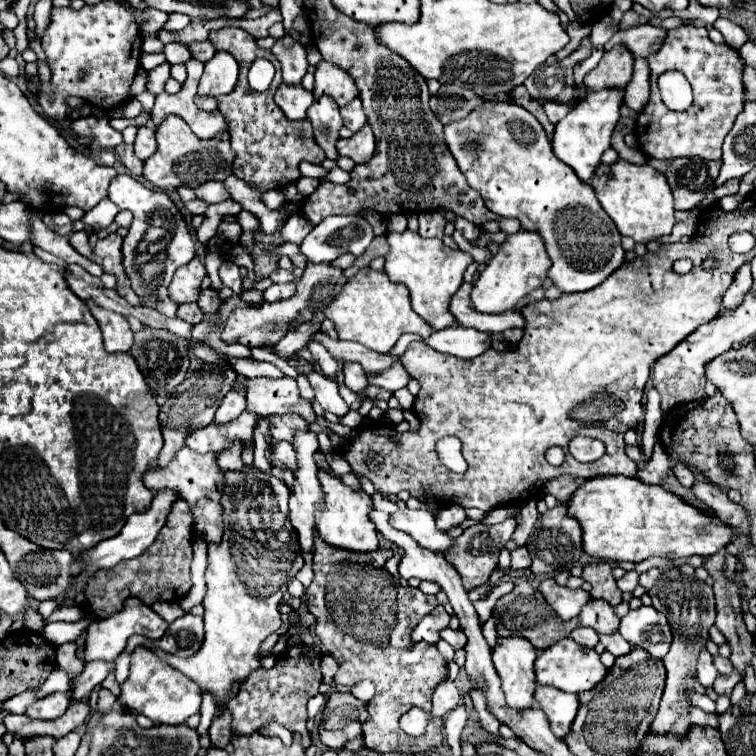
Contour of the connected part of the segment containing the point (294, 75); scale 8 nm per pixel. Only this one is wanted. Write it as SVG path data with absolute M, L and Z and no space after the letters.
M286 34L284 38L276 40L276 44L270 50L282 64L284 82L286 84L300 84L306 74L306 68L308 68L306 48L294 36Z

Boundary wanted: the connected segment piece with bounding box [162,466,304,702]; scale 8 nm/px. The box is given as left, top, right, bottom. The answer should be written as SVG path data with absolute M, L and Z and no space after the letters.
M246 466L242 472L226 472L226 492L222 492L222 508L224 508L224 536L222 536L222 542L220 544L208 544L208 570L206 570L206 596L204 596L204 628L206 628L206 640L200 648L198 654L194 654L192 658L178 658L176 654L166 654L162 656L172 668L184 672L188 678L196 680L198 686L210 694L214 694L216 702L222 702L232 686L234 680L246 680L250 676L252 670L260 668L260 644L272 634L272 632L278 632L280 626L282 626L282 620L280 620L280 612L278 612L278 604L282 602L282 596L284 592L288 590L288 584L290 580L298 574L298 570L304 566L304 560L302 560L302 552L298 548L298 536L294 536L294 526L290 524L290 514L288 514L288 496L290 496L290 488L278 480L276 476L268 474L268 472L262 472L258 470L256 466Z

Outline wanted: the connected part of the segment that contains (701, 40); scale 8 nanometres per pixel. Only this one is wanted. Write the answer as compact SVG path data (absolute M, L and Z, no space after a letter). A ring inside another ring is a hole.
M680 26L668 30L668 36L660 52L648 58L650 64L650 102L640 112L636 122L638 148L650 158L702 158L720 160L722 142L730 132L736 116L744 106L742 70L744 62L736 50L728 44L714 44L708 38L708 30L702 26ZM666 70L680 70L694 90L694 104L686 112L672 112L664 106L658 94L658 76Z

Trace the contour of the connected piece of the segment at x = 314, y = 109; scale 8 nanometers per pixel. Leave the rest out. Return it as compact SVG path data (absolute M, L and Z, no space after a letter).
M320 96L308 108L308 118L314 126L316 142L324 148L330 160L338 160L338 150L334 144L338 140L338 130L344 126L338 112L338 104L334 104L334 100L330 100L328 96Z

